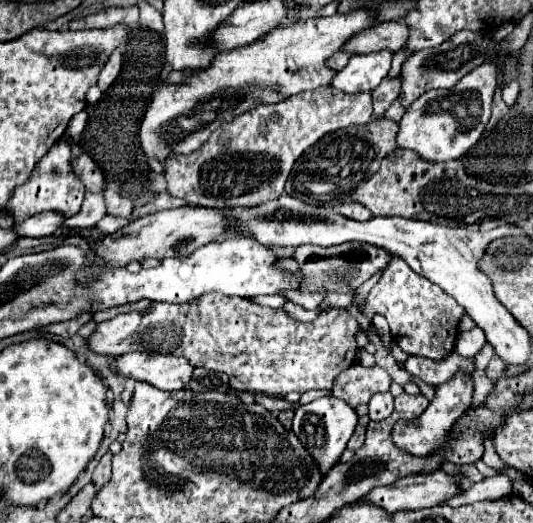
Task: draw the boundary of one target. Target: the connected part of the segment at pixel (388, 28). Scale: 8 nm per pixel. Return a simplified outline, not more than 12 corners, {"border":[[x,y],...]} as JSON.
{"border":[[399,21],[377,23],[353,35],[341,51],[351,55],[399,51],[409,35]]}

